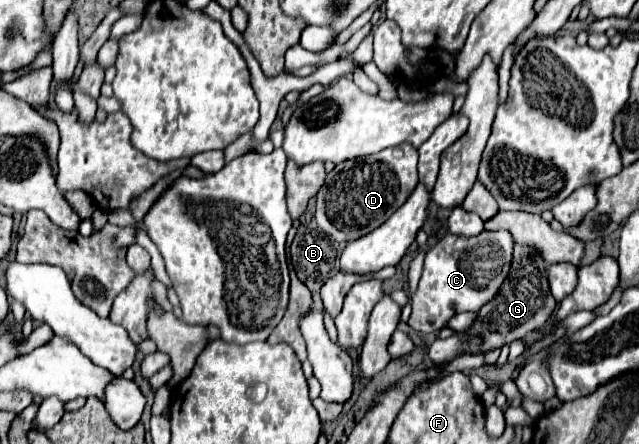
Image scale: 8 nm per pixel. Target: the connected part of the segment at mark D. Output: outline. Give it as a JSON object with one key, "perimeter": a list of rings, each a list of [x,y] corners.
{"perimeter":[[[410,144],[386,148],[378,154],[340,162],[328,172],[324,186],[318,192],[316,222],[336,242],[350,242],[376,226],[384,224],[412,194],[418,184],[418,150]]]}

